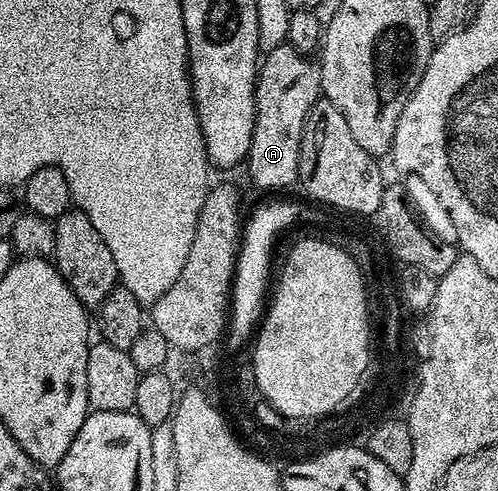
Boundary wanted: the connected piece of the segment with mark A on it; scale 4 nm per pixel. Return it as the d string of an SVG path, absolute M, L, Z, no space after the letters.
M288 44L268 51L269 58L260 63L255 92L255 124L247 159L249 178L261 190L281 190L298 181L299 148L307 112L321 92L321 67L312 57L302 56Z

